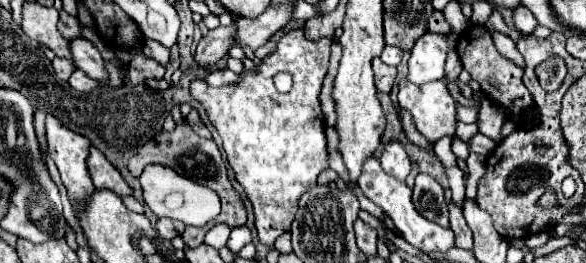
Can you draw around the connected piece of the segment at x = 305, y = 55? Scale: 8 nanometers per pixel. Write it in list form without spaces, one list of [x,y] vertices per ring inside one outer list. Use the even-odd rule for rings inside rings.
[[[291,30],[281,36],[277,42],[277,48],[273,54],[263,58],[255,70],[243,68],[239,74],[239,80],[233,84],[225,86],[209,86],[205,80],[195,78],[189,86],[191,96],[207,110],[209,120],[217,128],[223,148],[227,152],[229,166],[235,170],[237,182],[245,188],[247,198],[253,204],[255,212],[255,226],[259,232],[259,240],[267,246],[273,246],[273,242],[289,230],[293,216],[297,212],[297,200],[309,192],[309,188],[315,186],[317,176],[329,168],[329,154],[327,154],[327,140],[325,140],[325,122],[323,122],[323,112],[319,104],[319,92],[321,92],[321,82],[327,74],[329,66],[329,38],[319,38],[319,40],[309,40],[303,32]],[[279,72],[287,72],[293,76],[293,88],[287,94],[279,94],[273,84],[273,76]]]

